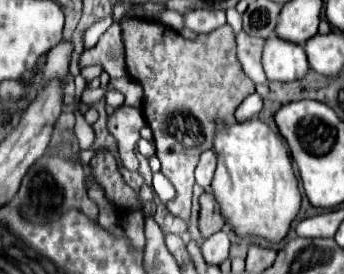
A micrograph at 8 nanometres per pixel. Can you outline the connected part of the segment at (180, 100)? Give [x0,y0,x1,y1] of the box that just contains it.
[123,20,255,220]

